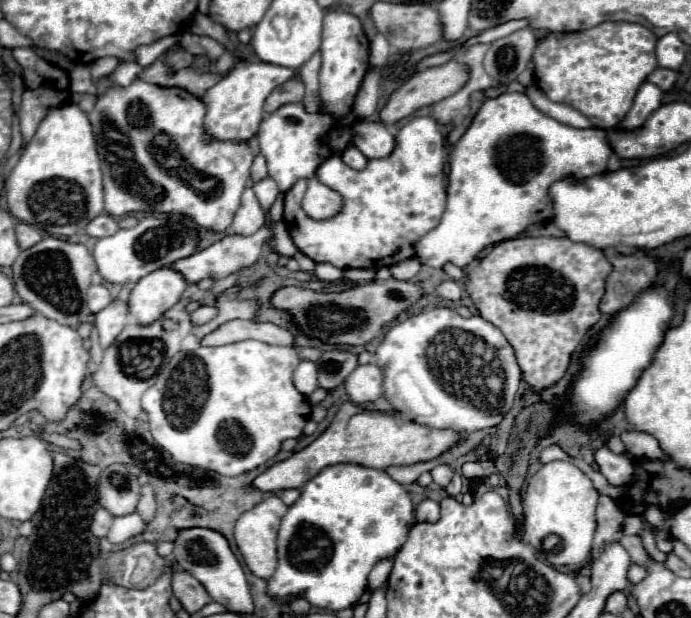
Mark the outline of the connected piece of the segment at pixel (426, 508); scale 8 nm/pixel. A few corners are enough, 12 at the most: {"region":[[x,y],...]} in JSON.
{"region":[[422,500],[416,506],[418,522],[440,518],[440,504]]}

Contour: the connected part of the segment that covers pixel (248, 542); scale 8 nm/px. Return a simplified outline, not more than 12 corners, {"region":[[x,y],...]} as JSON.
{"region":[[268,496],[244,512],[234,540],[250,572],[270,580],[288,506]]}

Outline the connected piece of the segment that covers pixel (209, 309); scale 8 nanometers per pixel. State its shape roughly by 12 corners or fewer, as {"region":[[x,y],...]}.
{"region":[[200,306],[190,314],[192,324],[200,326],[216,318],[216,306]]}

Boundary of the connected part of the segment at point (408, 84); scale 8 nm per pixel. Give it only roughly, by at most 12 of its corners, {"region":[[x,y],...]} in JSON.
{"region":[[456,60],[428,68],[394,90],[380,120],[394,126],[452,96],[468,80]]}

